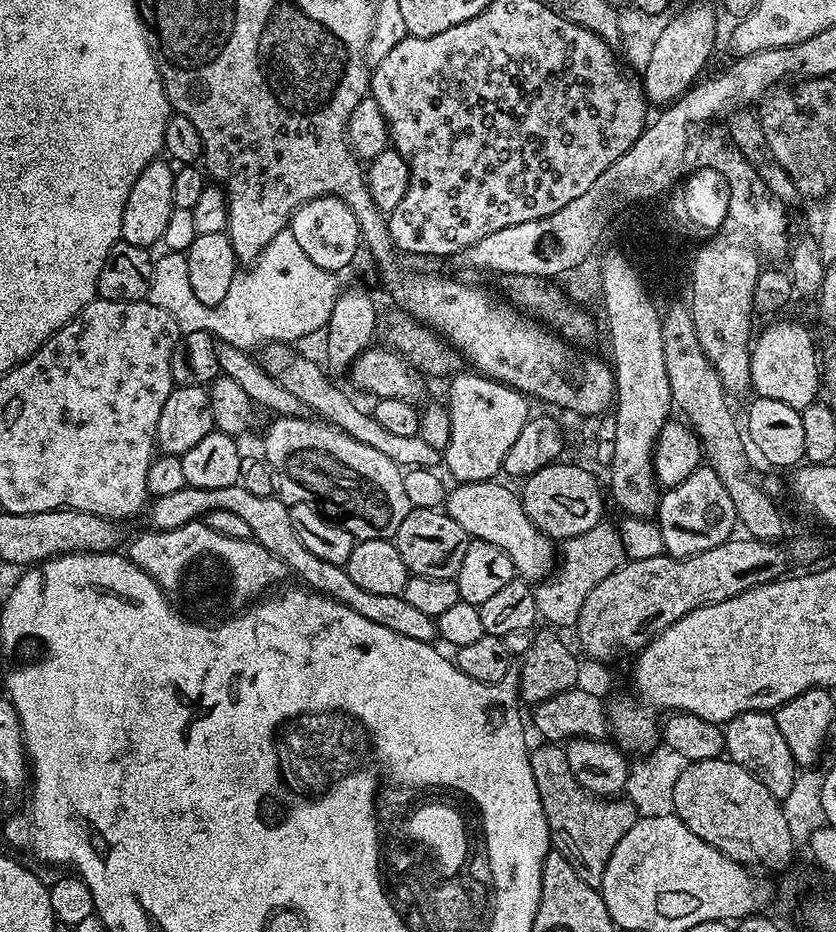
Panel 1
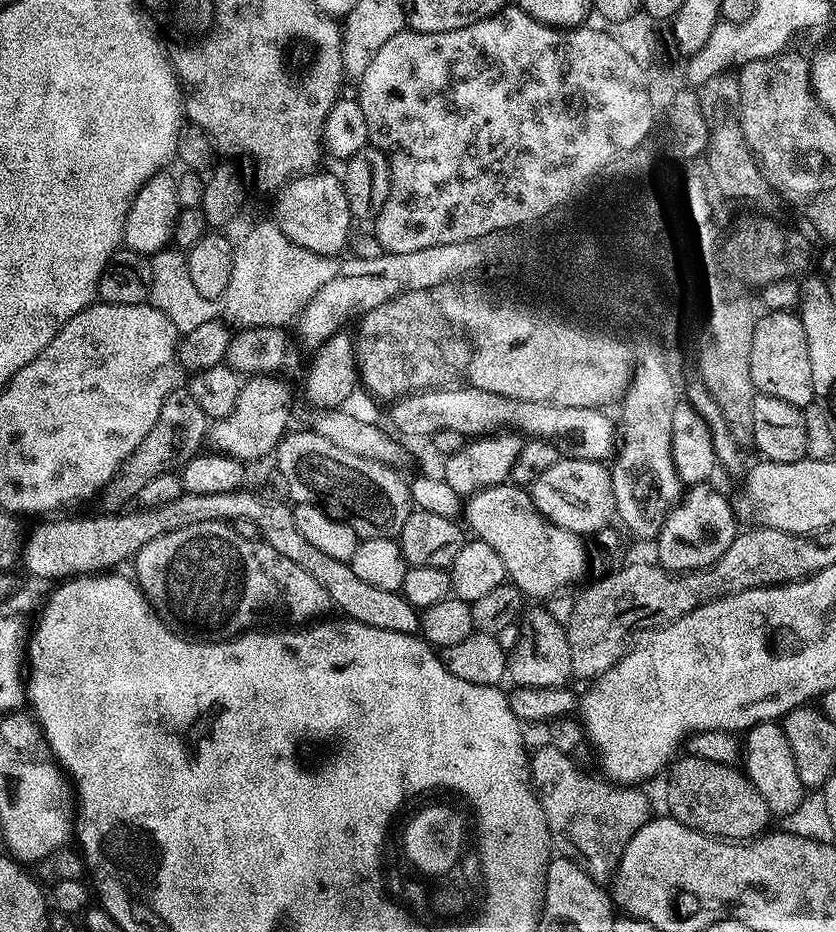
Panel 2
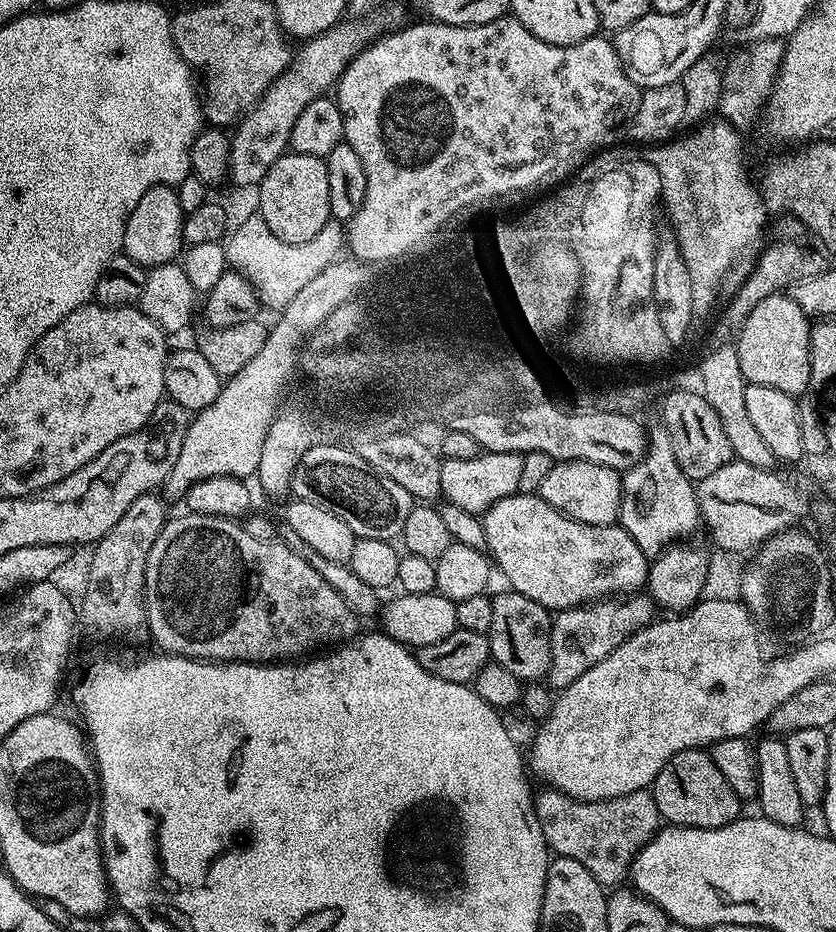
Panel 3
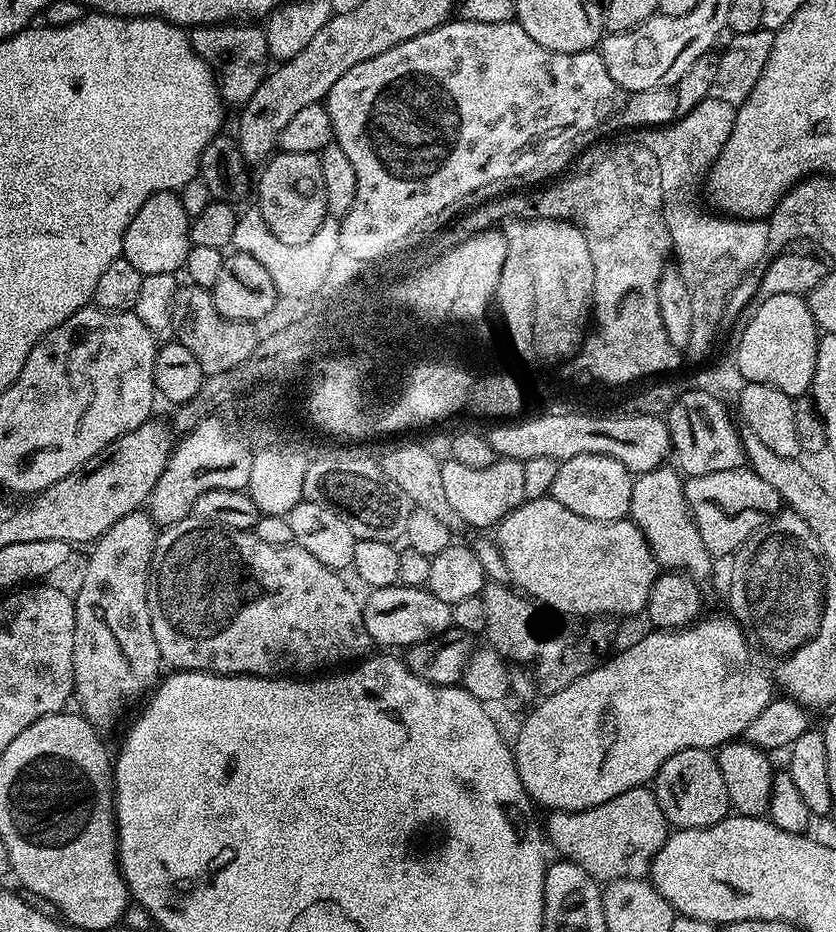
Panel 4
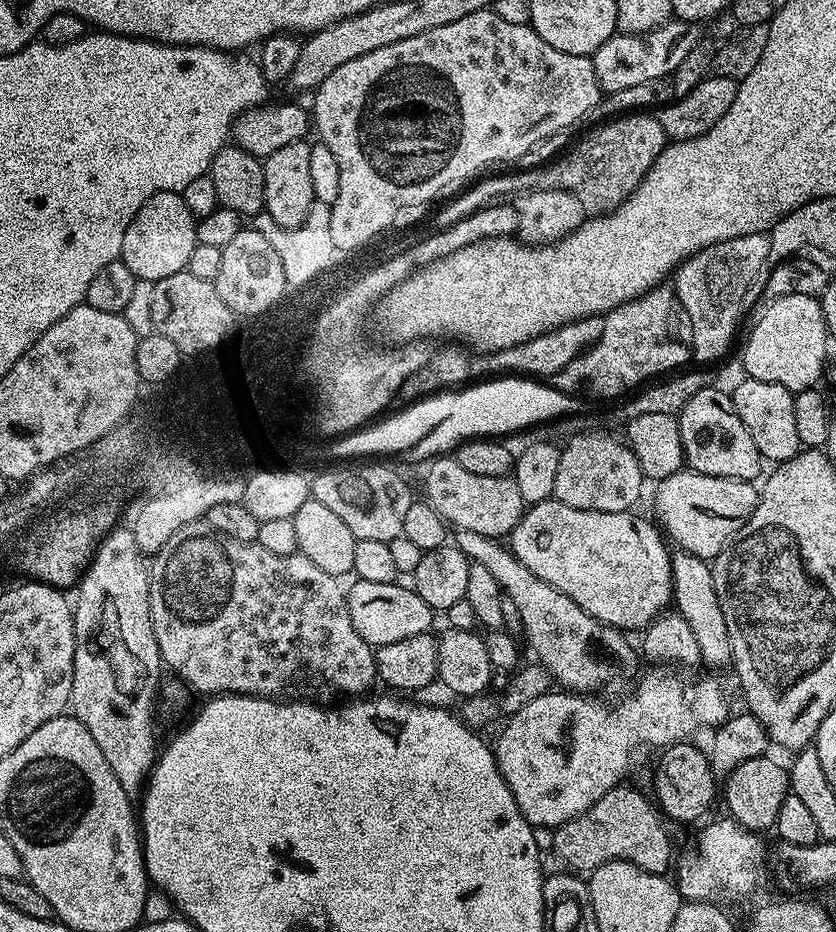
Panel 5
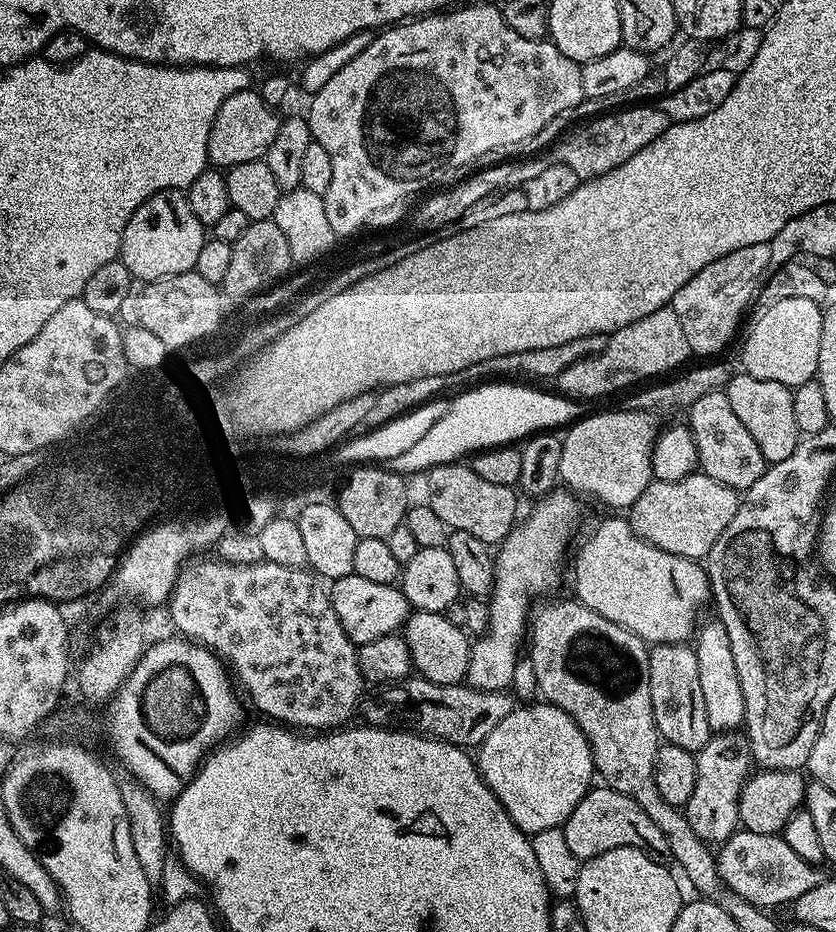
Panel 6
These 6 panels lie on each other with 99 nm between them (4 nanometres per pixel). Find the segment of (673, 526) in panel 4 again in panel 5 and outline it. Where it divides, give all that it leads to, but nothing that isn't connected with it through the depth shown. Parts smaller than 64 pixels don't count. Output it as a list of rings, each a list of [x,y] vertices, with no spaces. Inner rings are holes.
[[[679,550],[673,551],[671,557],[675,611],[684,616],[686,622],[690,622],[690,630],[694,630],[694,638],[698,638],[701,661],[712,668],[727,669],[732,663],[730,634],[726,634],[726,618],[722,615],[722,606],[718,606],[718,593],[714,591],[711,563]]]

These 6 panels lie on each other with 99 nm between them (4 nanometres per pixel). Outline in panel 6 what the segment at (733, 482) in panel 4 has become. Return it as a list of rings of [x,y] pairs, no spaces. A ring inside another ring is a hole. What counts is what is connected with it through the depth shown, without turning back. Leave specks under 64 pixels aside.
[[[693,474],[678,482],[653,479],[647,490],[632,504],[626,519],[635,535],[670,554],[685,556],[697,562],[707,557],[718,542],[722,530],[730,526],[730,518],[740,505],[737,489],[703,474]]]

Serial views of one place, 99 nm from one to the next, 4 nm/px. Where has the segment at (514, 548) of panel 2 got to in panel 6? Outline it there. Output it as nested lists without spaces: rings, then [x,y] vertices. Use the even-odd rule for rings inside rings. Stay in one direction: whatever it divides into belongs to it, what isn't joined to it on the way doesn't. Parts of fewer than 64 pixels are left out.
[[[604,520],[584,541],[580,544],[580,549],[576,552],[576,593],[575,599],[581,604],[585,604],[590,610],[594,610],[598,614],[602,614],[602,618],[606,618],[610,622],[614,622],[618,626],[622,626],[626,630],[630,630],[634,634],[638,634],[638,638],[642,638],[645,644],[651,646],[653,644],[683,644],[697,631],[698,619],[696,615],[700,612],[704,600],[709,599],[710,589],[708,587],[708,573],[697,561],[679,556],[678,554],[670,554],[666,550],[662,550],[658,546],[654,546],[650,542],[646,542],[642,537],[635,535],[627,521],[620,520]]]

